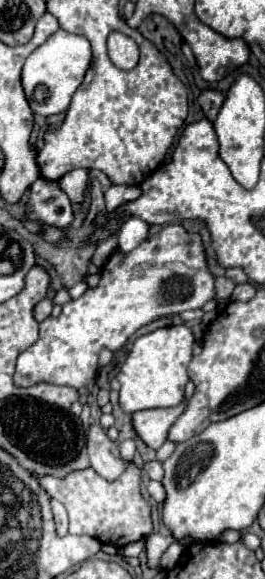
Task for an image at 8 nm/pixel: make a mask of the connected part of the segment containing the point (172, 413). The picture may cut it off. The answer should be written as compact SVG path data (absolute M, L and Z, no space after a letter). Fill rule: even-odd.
M189 381L187 387L185 387L185 401L181 405L177 405L177 407L169 407L169 409L145 409L145 411L137 411L135 415L131 415L135 433L143 439L143 443L149 449L159 449L163 445L163 441L167 439L169 427L185 411L187 399L193 395L193 389L195 387Z

